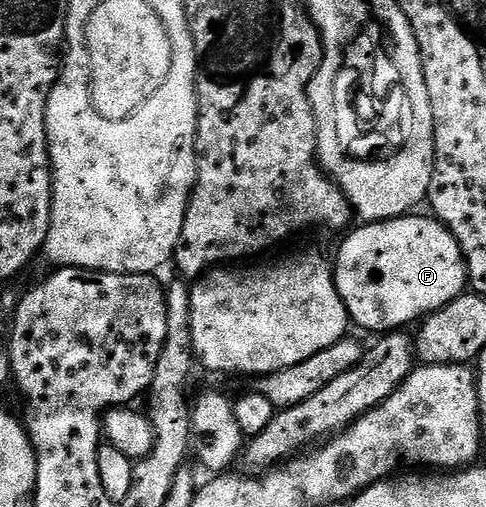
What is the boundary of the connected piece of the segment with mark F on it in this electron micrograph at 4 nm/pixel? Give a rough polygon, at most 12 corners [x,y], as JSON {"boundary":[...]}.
{"boundary":[[443,223],[355,226],[333,260],[366,331],[417,324],[467,290]]}

